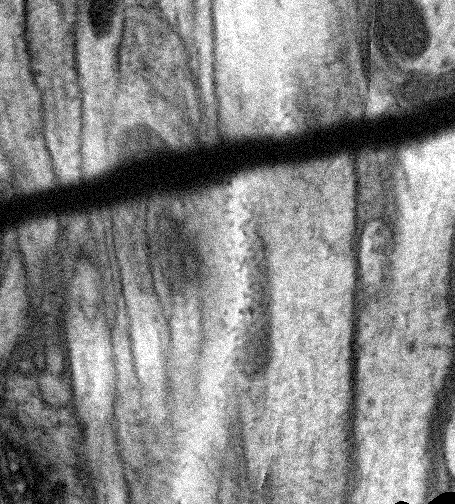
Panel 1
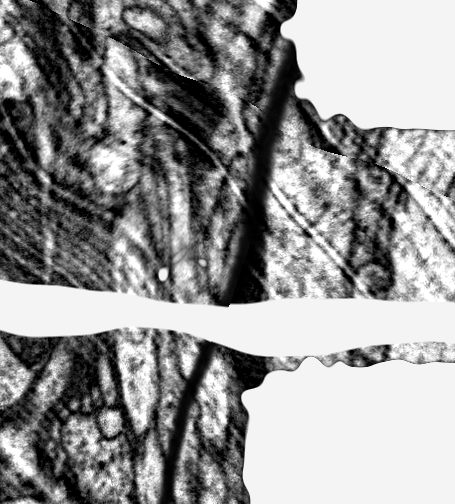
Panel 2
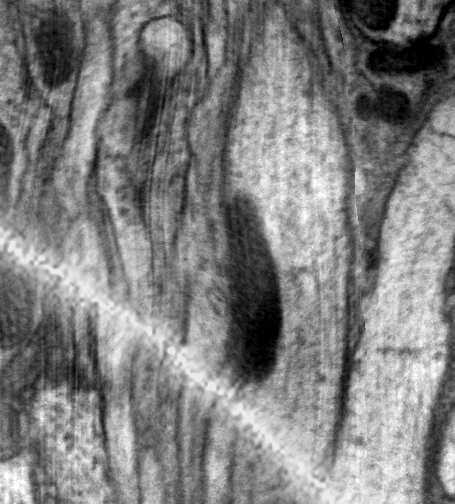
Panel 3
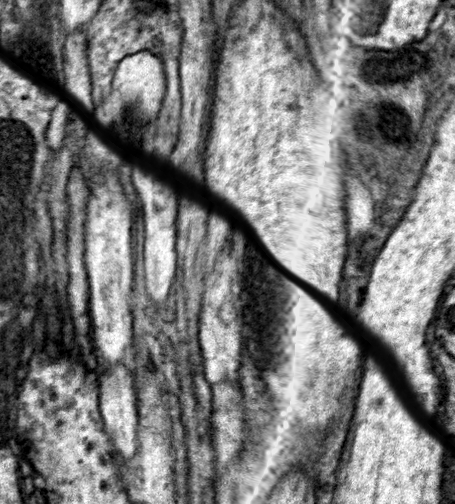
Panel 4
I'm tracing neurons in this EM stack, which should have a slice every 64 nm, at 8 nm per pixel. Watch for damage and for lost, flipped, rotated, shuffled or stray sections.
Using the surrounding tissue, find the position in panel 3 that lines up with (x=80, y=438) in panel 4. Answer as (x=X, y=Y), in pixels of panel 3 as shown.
(x=86, y=451)

